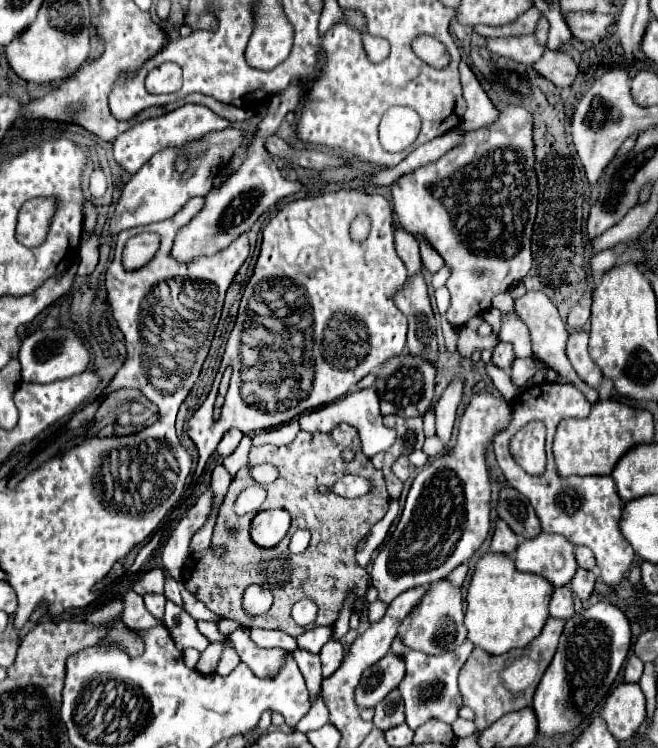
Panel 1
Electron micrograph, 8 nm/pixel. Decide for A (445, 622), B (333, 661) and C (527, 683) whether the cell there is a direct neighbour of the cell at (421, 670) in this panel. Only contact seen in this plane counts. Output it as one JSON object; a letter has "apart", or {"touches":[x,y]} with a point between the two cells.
{"A":{"touches":[437,654]},"B":"apart","C":{"touches":[458,673]}}

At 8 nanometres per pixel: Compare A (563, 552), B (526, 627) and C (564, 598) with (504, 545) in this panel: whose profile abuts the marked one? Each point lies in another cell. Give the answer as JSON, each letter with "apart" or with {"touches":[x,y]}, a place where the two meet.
{"A":{"touches":[516,547]},"B":{"touches":[501,552]},"C":"apart"}

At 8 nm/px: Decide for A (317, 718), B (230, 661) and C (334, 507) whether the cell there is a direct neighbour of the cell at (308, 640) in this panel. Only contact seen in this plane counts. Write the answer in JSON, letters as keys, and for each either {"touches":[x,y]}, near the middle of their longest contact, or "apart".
{"A":"apart","B":"apart","C":{"touches":[313,626]}}

